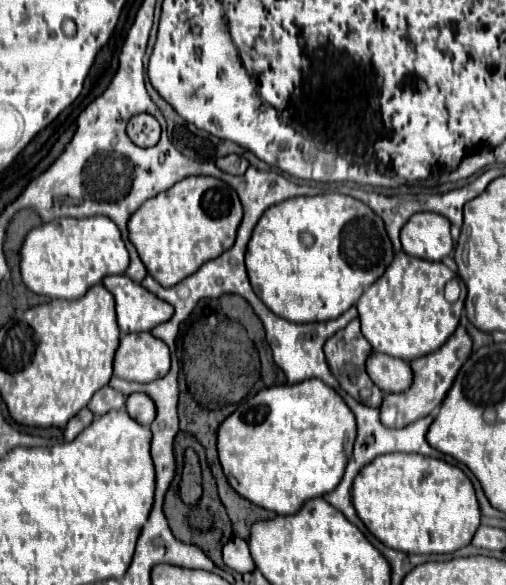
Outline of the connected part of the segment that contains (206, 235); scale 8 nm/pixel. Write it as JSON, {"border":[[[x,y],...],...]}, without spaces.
{"border":[[[188,176],[174,184],[168,192],[160,192],[160,196],[146,200],[132,214],[128,222],[128,232],[144,266],[148,268],[148,274],[154,276],[160,286],[170,288],[180,284],[180,280],[184,280],[186,276],[192,276],[204,262],[220,256],[222,250],[232,248],[232,244],[236,242],[236,232],[242,216],[244,210],[240,198],[236,196],[236,190],[232,190],[224,180],[212,176]]]}

